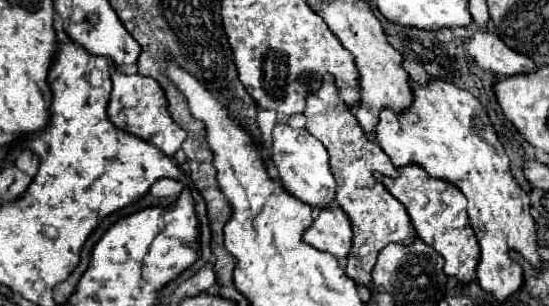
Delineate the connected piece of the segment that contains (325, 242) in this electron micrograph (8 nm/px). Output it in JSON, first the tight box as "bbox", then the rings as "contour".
{"bbox":[304,203,352,259],"contour":[[[332,203],[326,209],[318,211],[318,217],[304,231],[304,243],[328,251],[338,259],[344,259],[352,247],[352,227],[344,209]]]}

